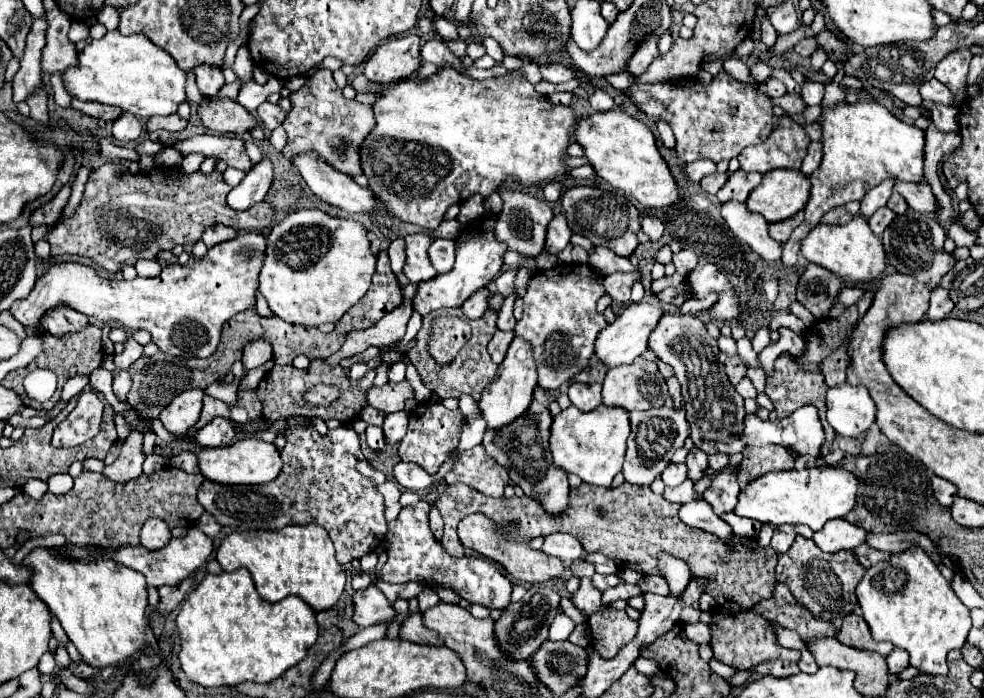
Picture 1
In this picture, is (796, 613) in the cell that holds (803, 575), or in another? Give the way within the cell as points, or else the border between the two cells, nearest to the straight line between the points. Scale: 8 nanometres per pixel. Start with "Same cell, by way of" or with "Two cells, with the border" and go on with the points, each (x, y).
Two cells, with the border (777, 583), (785, 584), (794, 595), (794, 598), (808, 608), (814, 616), (822, 618), (822, 620), (829, 620), (838, 626)

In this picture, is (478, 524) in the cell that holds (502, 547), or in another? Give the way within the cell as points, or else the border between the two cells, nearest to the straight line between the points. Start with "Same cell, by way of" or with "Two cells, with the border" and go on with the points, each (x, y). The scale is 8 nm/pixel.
Same cell, by way of (498, 539)

